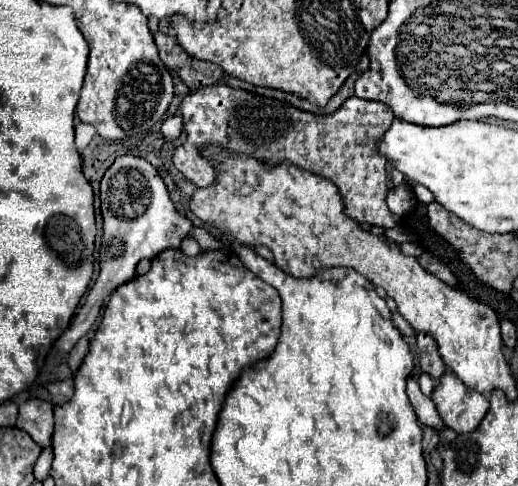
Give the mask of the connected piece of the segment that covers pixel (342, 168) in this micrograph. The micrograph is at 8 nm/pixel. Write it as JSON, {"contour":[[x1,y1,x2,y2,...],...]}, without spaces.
{"contour":[[220,83,188,93,180,105,180,115,184,117,186,141,176,147,174,167,198,187,210,187,218,175,212,161,200,155,200,149,220,145,222,151,250,155,266,167,290,161,300,169,324,175,340,189,344,213,350,219,384,229,396,225,396,217,386,207,386,159,376,151,376,141,394,119,392,109,384,103,352,95,332,115,314,115,290,103]]}

